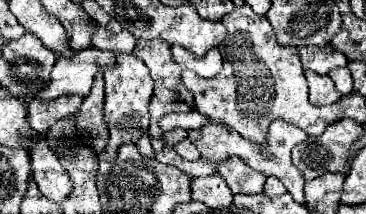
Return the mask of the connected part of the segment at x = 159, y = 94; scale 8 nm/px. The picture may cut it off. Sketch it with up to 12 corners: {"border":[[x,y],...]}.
{"border":[[136,41],[134,55],[154,79],[150,139],[166,147],[186,139],[186,129],[162,131],[166,113],[194,109],[166,41]]}

